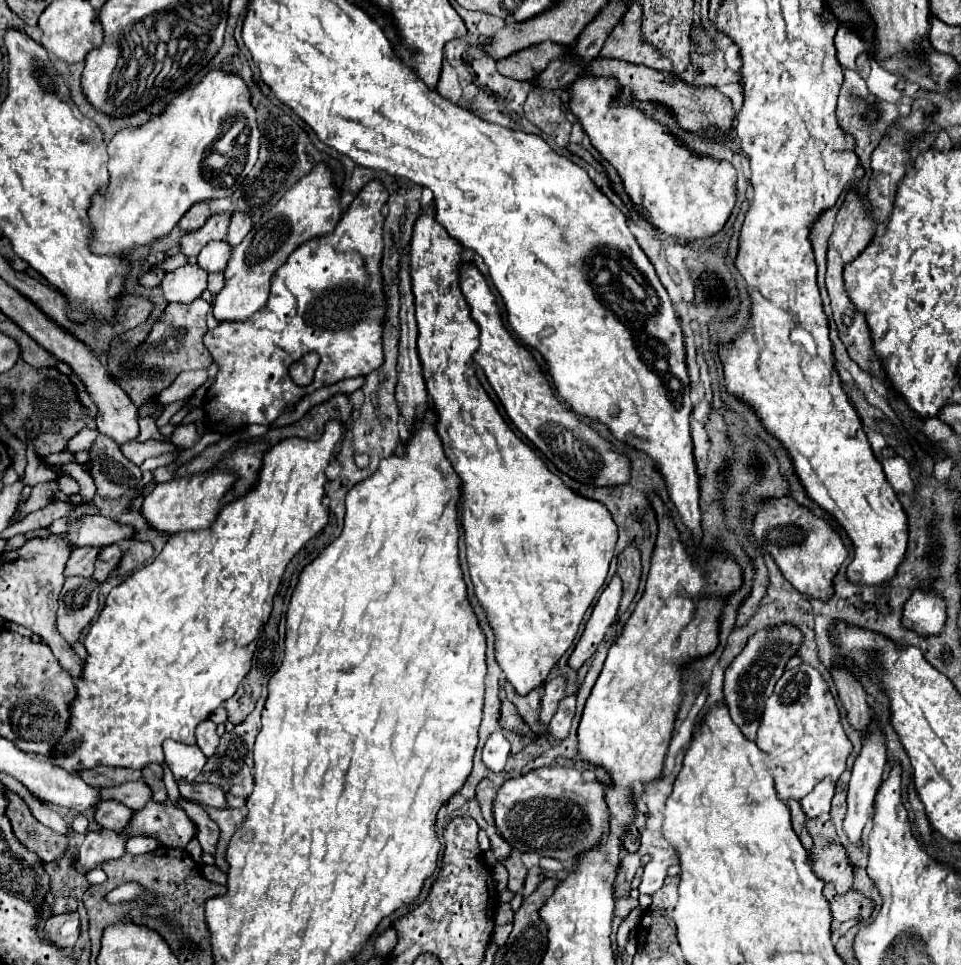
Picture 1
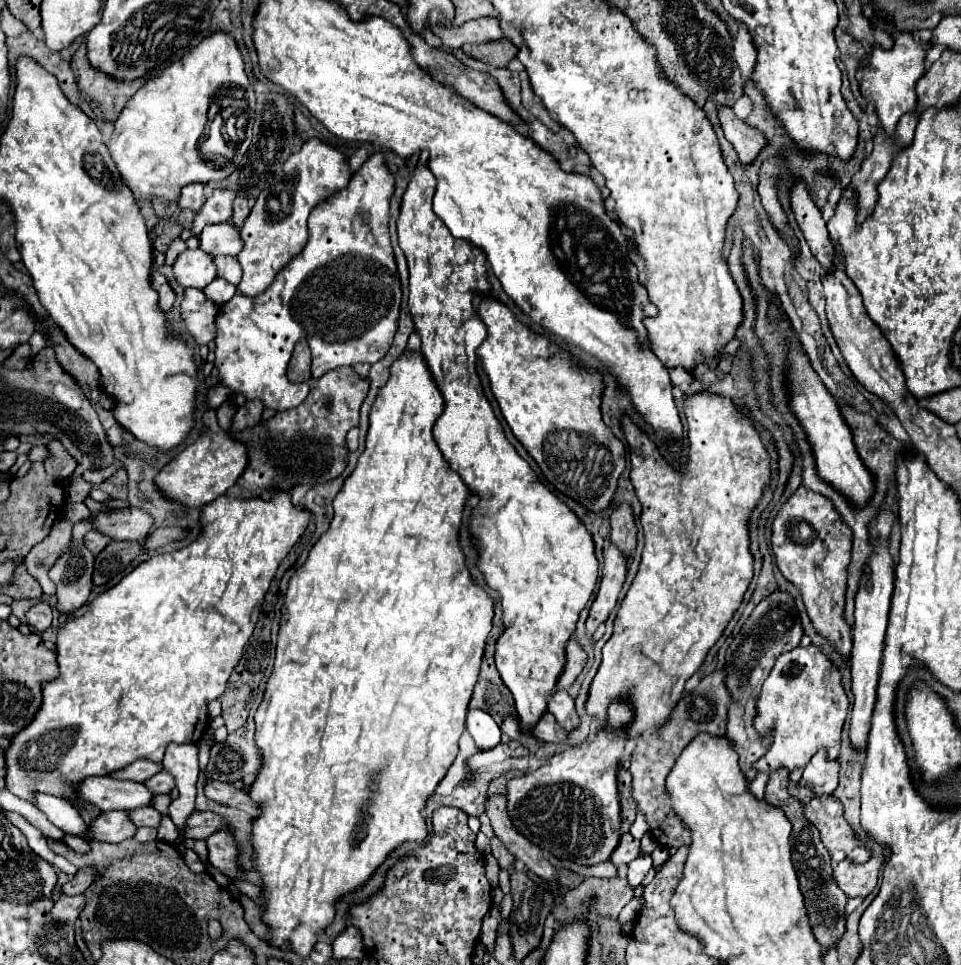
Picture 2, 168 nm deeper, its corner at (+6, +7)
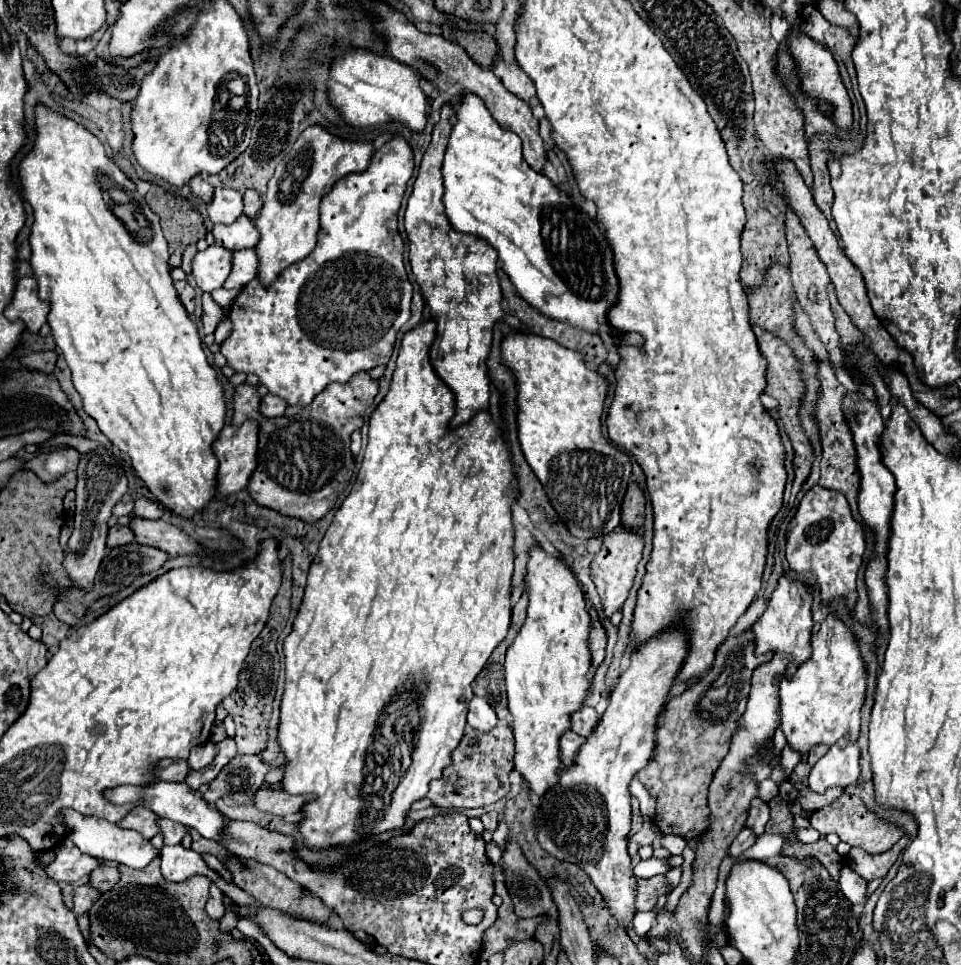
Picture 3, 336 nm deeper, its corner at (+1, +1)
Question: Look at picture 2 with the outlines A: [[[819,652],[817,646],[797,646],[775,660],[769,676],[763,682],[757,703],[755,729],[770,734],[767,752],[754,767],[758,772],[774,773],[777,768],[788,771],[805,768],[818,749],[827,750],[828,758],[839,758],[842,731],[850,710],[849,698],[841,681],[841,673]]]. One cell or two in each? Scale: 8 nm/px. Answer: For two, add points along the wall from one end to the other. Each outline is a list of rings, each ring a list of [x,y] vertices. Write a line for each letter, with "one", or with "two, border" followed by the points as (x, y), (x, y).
A: one

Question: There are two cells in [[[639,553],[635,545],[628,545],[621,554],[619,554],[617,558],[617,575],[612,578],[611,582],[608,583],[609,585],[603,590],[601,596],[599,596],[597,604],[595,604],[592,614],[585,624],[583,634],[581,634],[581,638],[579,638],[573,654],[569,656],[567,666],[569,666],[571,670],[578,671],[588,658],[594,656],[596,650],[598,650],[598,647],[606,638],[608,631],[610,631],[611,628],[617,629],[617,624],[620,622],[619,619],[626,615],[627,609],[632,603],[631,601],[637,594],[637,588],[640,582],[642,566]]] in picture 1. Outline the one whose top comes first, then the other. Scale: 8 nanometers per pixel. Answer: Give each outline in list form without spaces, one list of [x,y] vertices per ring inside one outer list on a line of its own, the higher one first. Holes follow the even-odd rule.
[[[628,545],[617,558],[617,575],[622,581],[622,596],[612,629],[617,629],[620,618],[626,615],[631,601],[637,594],[641,576],[641,559],[635,545]]]
[[[615,575],[608,584],[599,596],[573,654],[569,656],[567,666],[573,671],[578,671],[588,658],[596,654],[616,619],[622,596],[622,581]]]

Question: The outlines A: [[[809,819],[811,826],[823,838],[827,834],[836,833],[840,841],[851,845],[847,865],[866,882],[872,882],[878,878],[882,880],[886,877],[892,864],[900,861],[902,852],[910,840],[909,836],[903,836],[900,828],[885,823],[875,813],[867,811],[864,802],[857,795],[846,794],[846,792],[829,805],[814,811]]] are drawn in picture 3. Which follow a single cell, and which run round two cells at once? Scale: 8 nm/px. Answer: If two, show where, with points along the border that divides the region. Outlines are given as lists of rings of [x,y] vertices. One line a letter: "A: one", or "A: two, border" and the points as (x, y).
A: two, border (903, 836), (886, 850), (877, 854), (870, 854), (857, 846), (852, 848)

